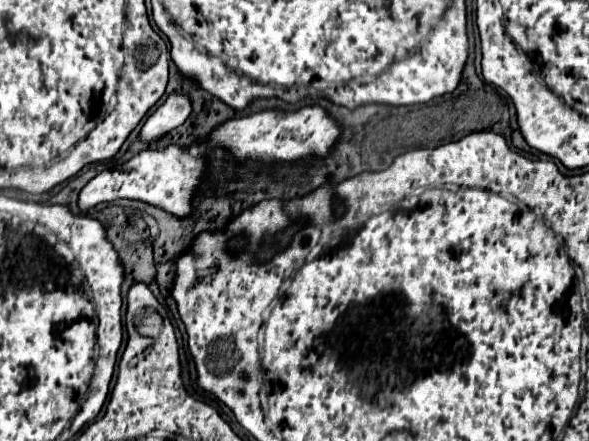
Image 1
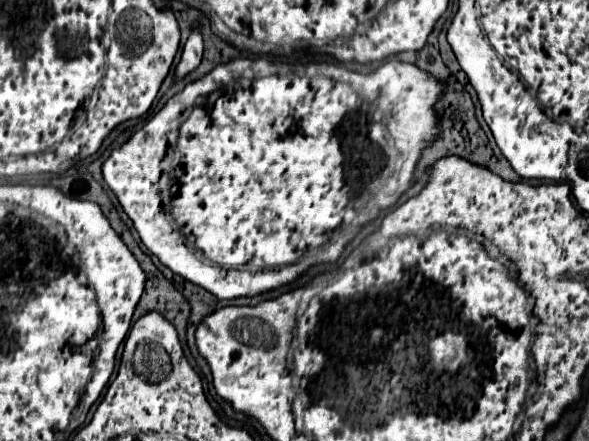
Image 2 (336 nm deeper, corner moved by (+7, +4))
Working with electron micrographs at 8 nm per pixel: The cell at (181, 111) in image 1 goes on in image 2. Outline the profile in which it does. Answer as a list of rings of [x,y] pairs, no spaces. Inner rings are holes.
[[[194,25],[192,31],[190,31],[190,37],[184,45],[184,51],[182,51],[182,59],[176,67],[176,79],[182,79],[184,75],[188,75],[190,71],[194,71],[200,61],[202,61],[202,51],[204,51],[204,41],[202,41],[202,33],[200,33],[200,27]]]

